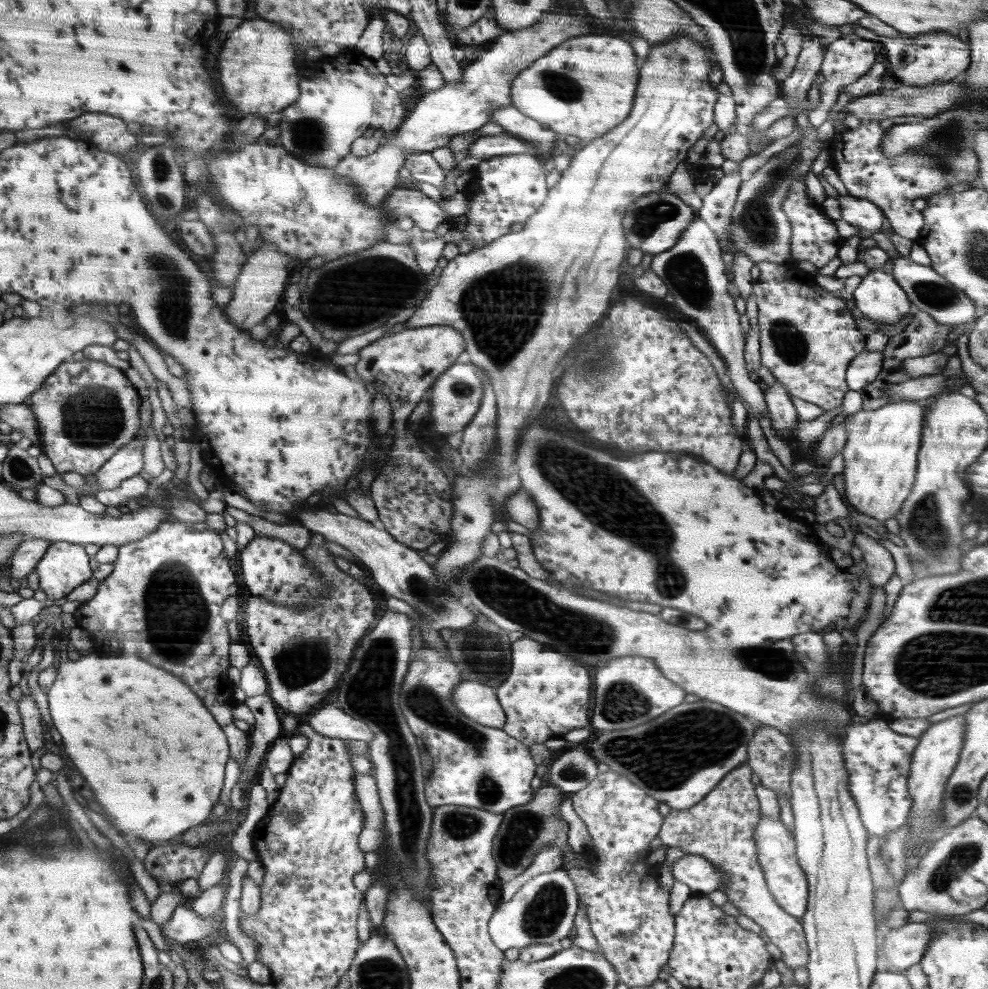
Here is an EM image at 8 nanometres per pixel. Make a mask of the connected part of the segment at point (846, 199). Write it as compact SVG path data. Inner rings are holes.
M852 195L839 196L842 219L847 223L865 228L870 232L878 232L884 222L885 214L873 202Z

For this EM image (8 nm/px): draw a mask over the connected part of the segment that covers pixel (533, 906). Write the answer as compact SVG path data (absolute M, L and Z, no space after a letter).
M556 866L540 871L538 876L520 887L510 901L502 902L491 916L488 932L496 948L502 951L508 948L520 950L534 944L552 944L568 937L579 908L578 892L572 878L566 870Z

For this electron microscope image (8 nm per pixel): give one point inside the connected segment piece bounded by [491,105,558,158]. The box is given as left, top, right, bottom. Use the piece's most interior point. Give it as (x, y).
(513, 122)

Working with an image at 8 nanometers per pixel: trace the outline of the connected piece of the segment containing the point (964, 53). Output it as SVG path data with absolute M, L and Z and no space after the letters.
M946 31L924 33L916 37L884 38L886 58L891 62L888 71L901 85L926 86L946 82L965 72L971 64L971 48L967 40Z

